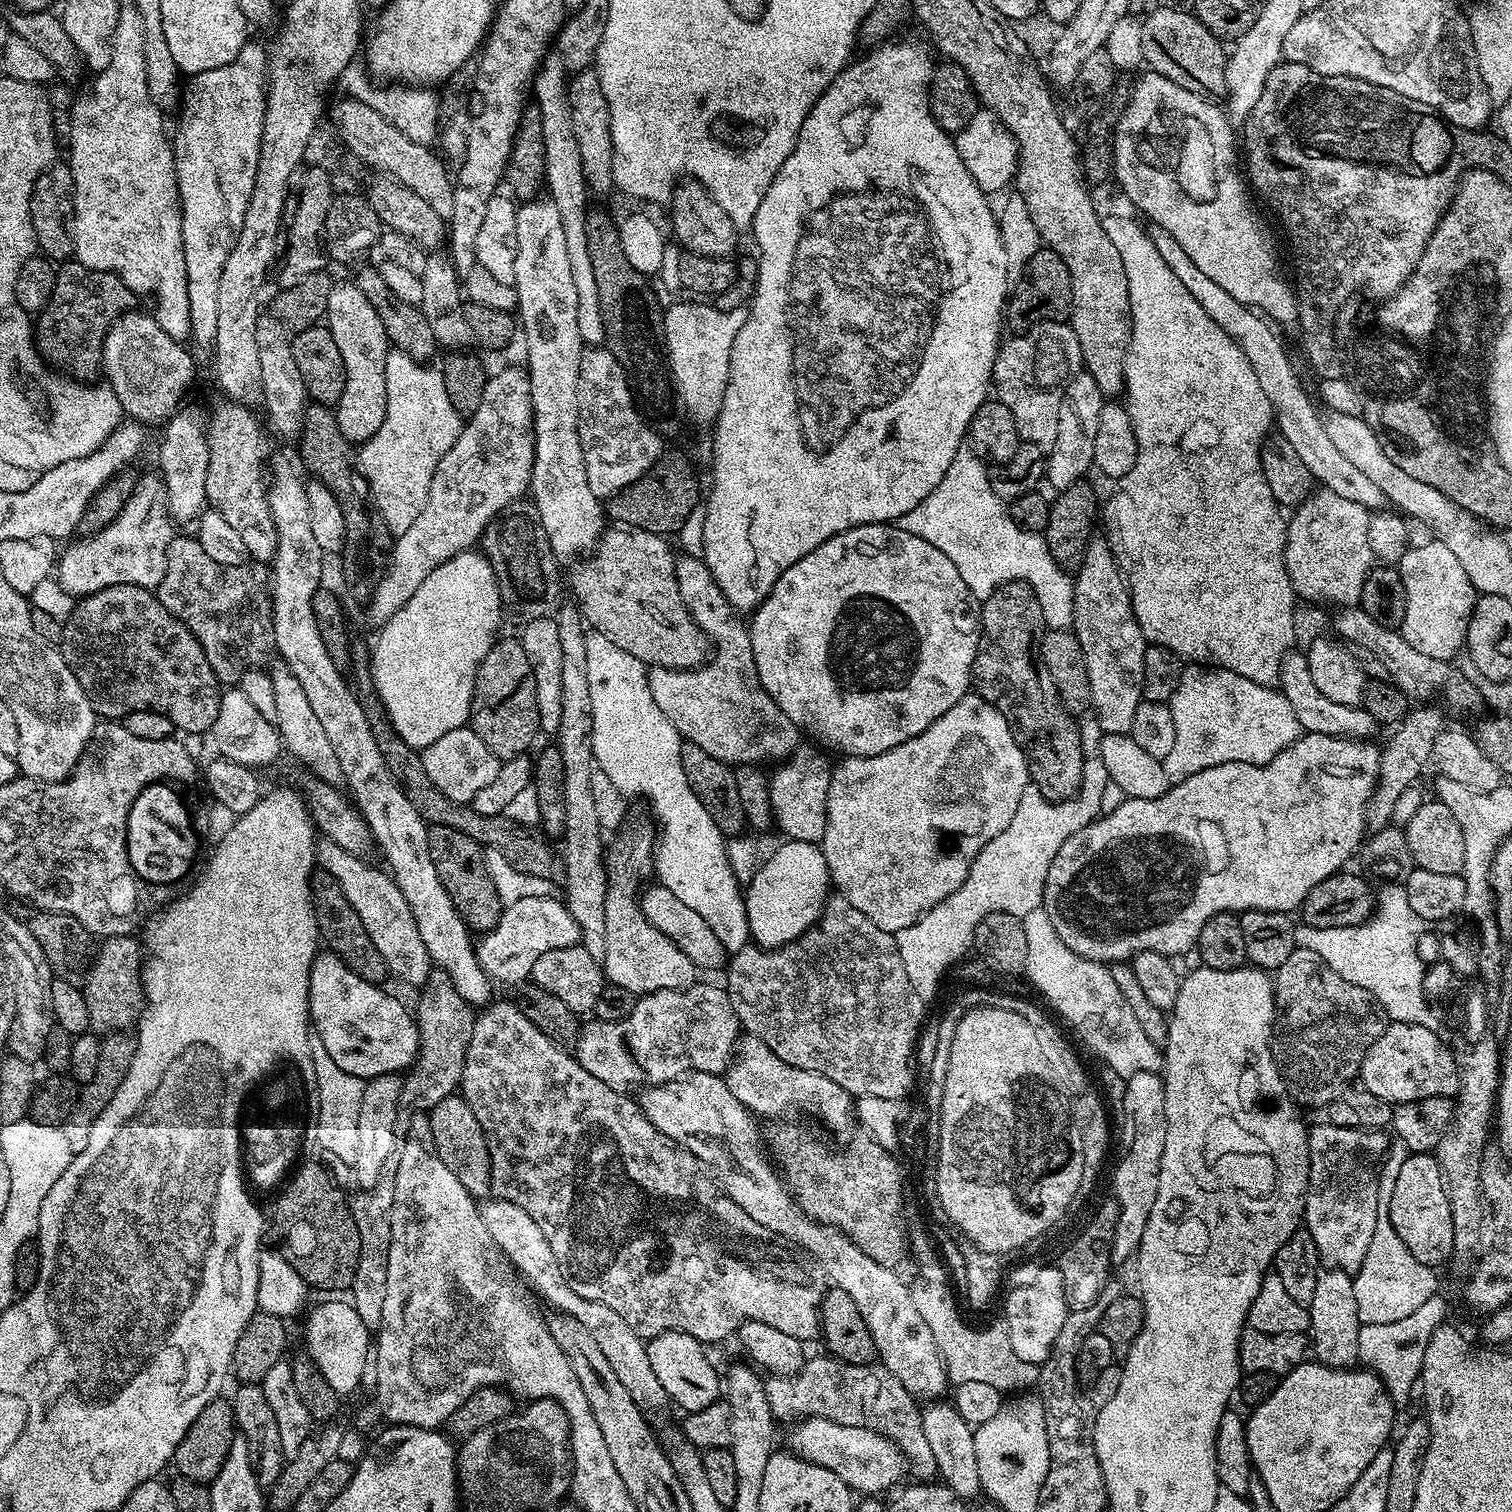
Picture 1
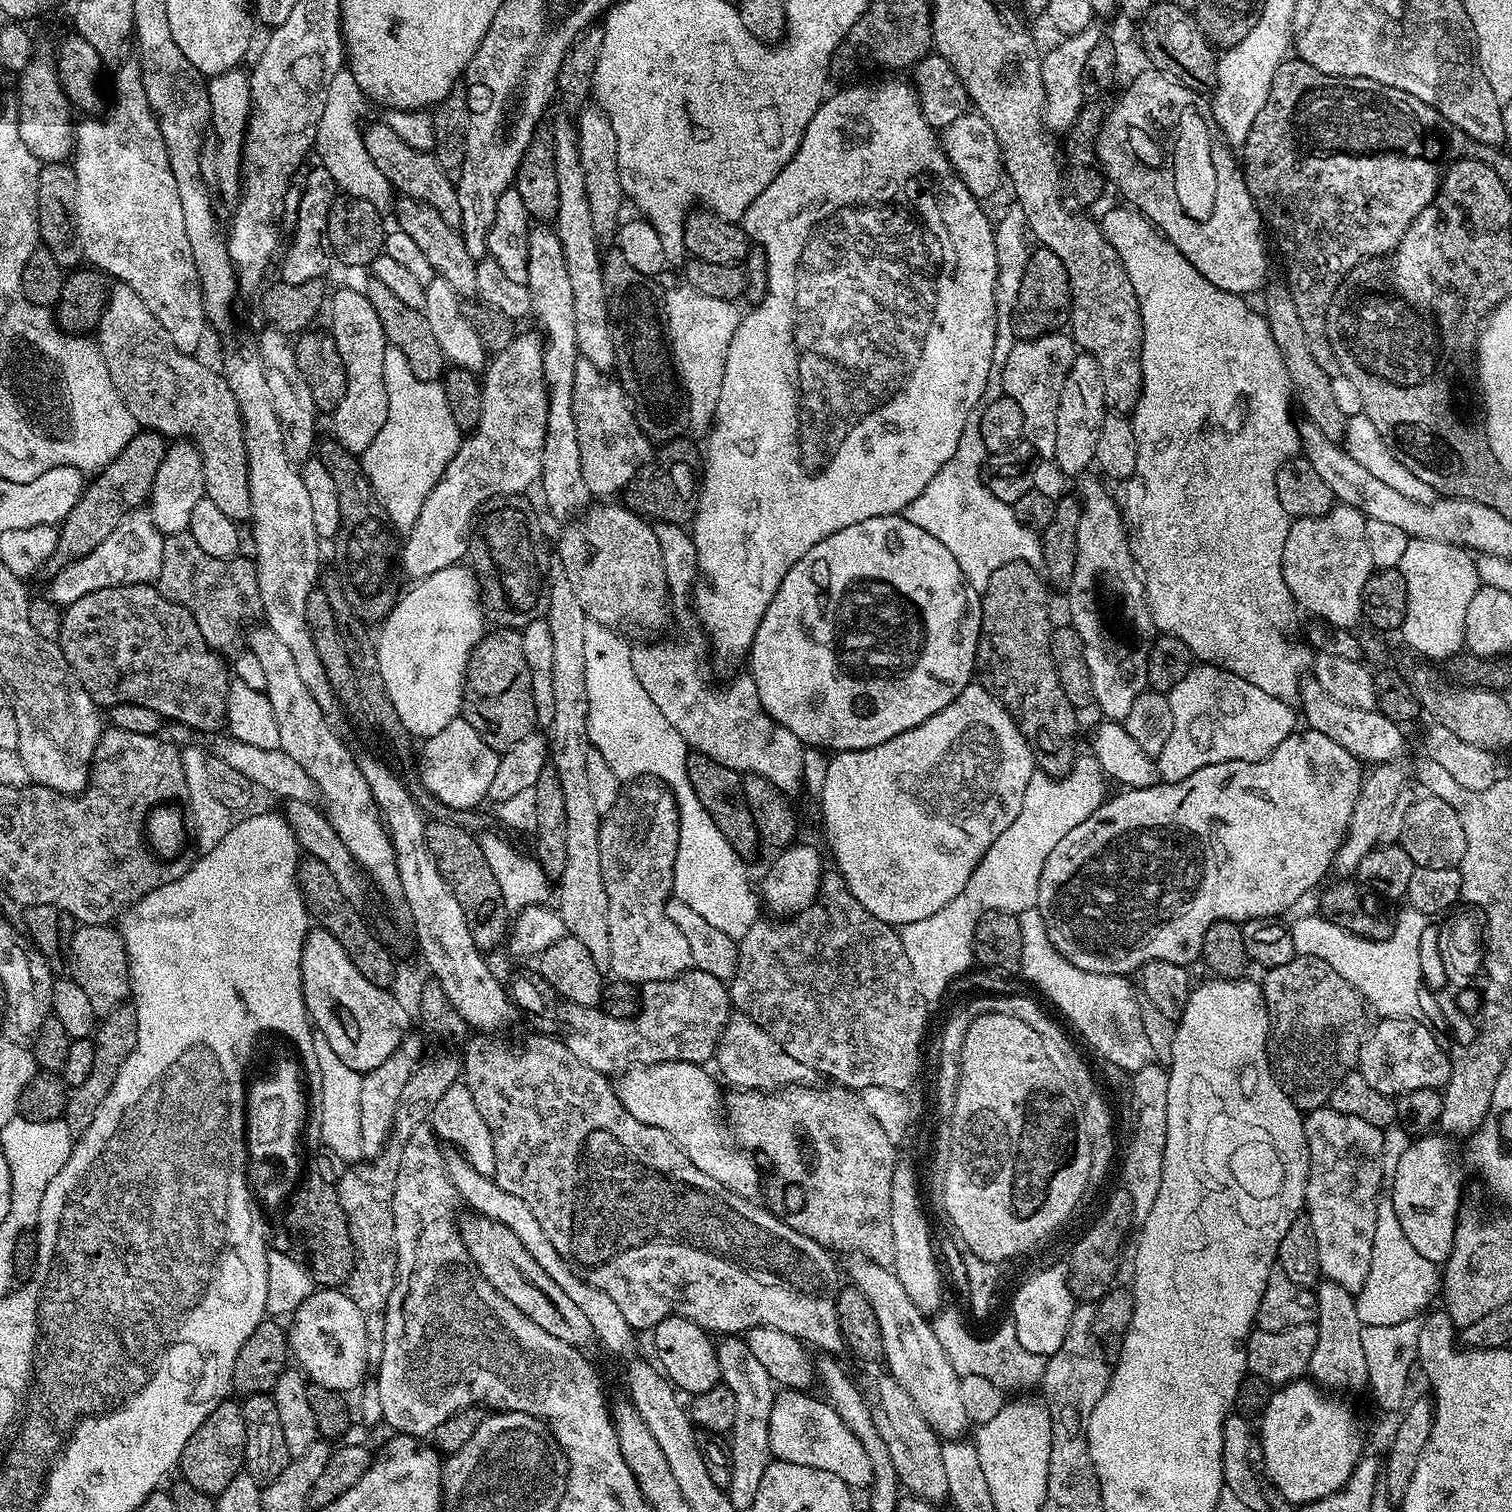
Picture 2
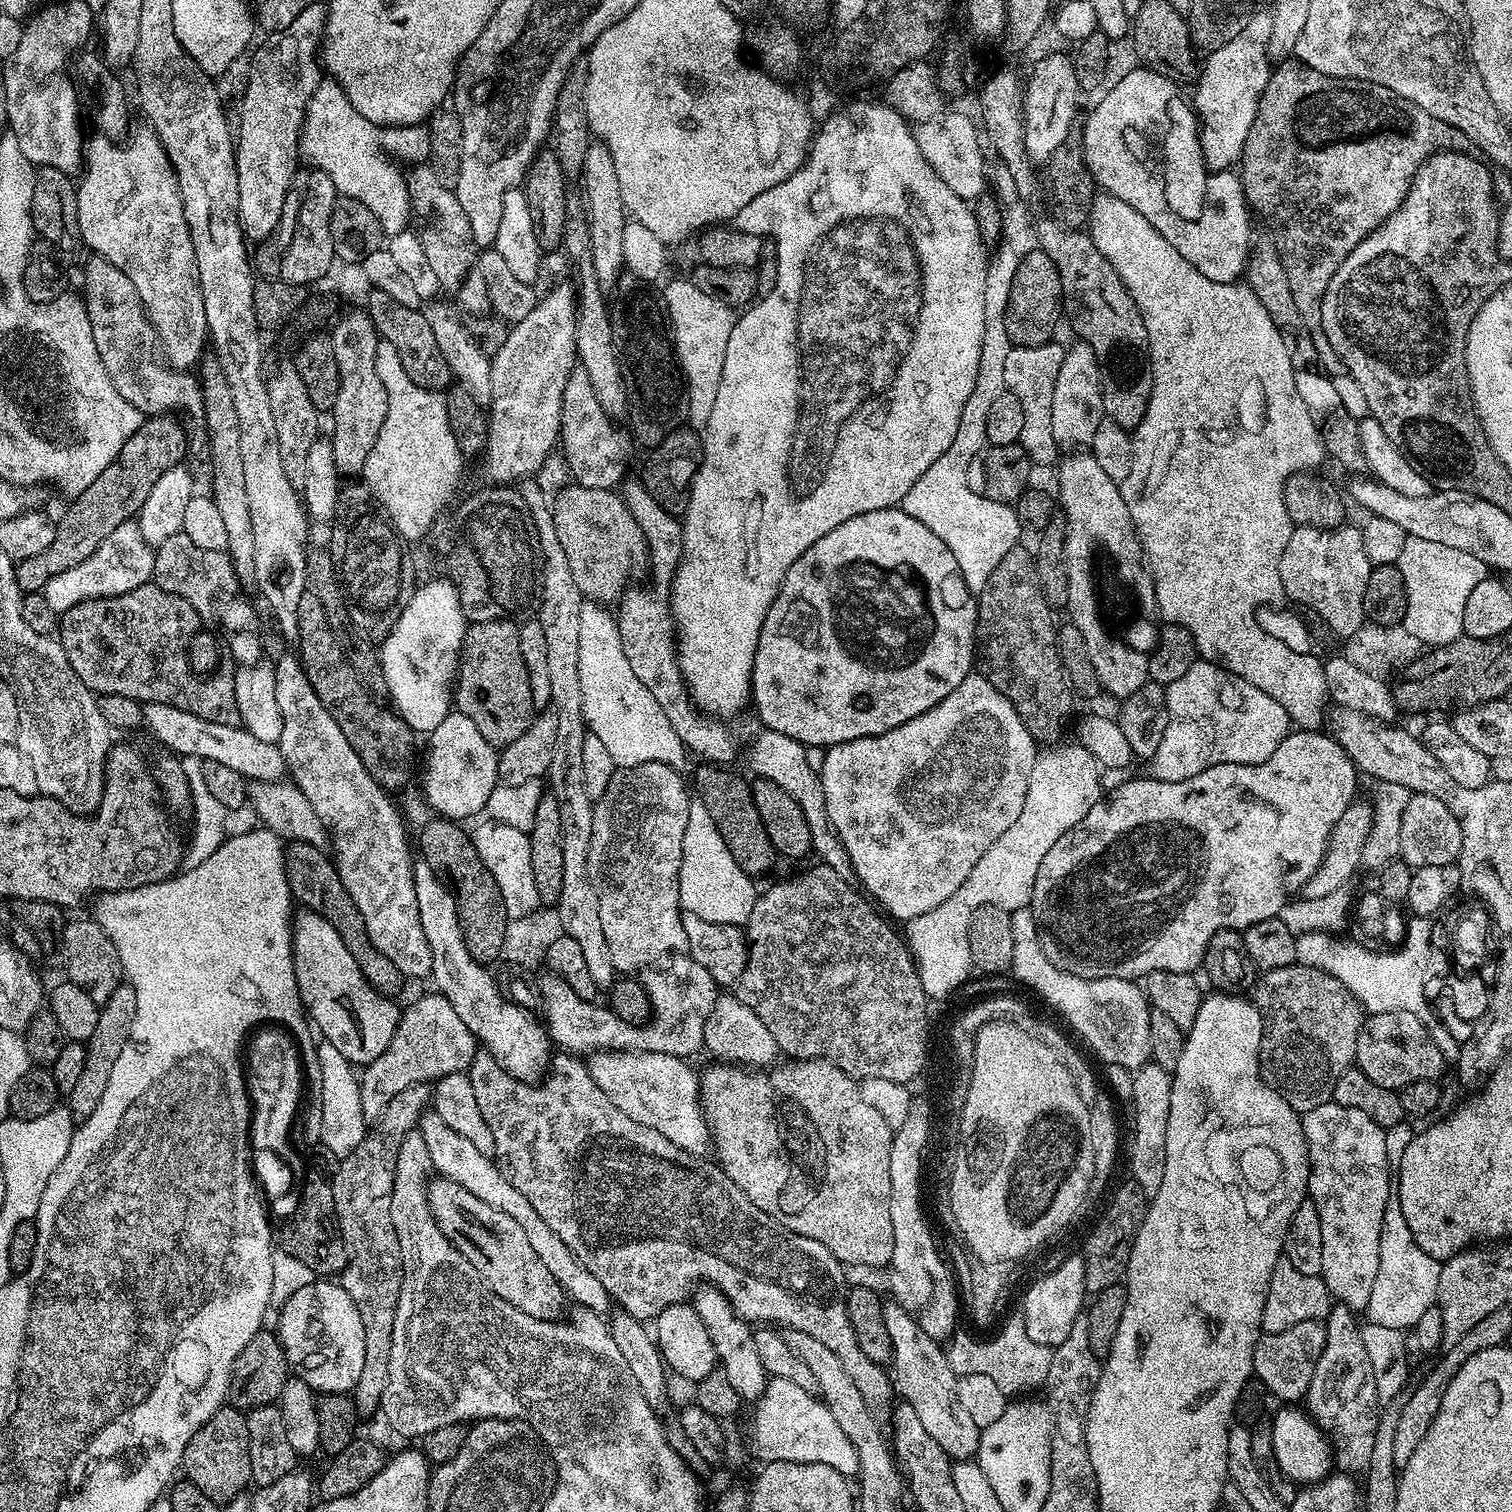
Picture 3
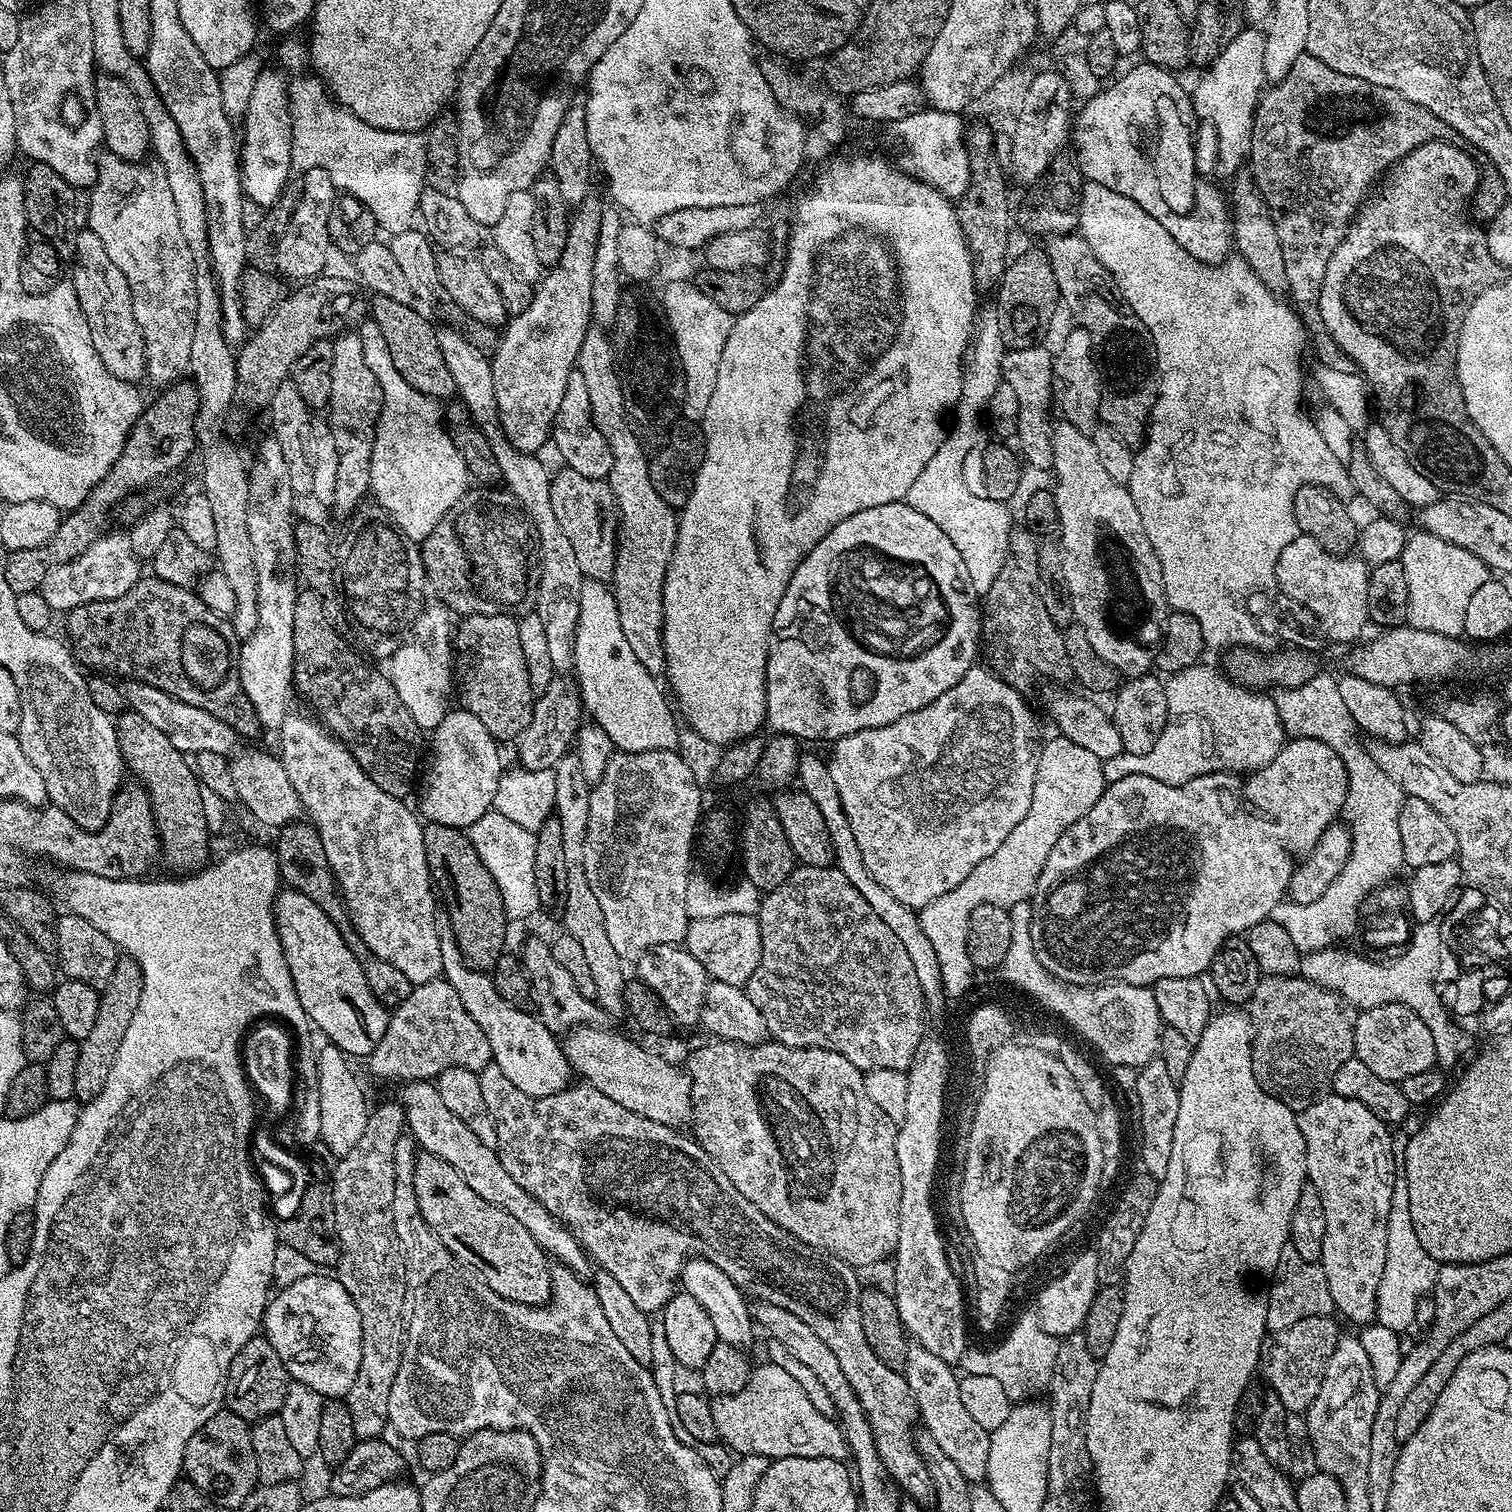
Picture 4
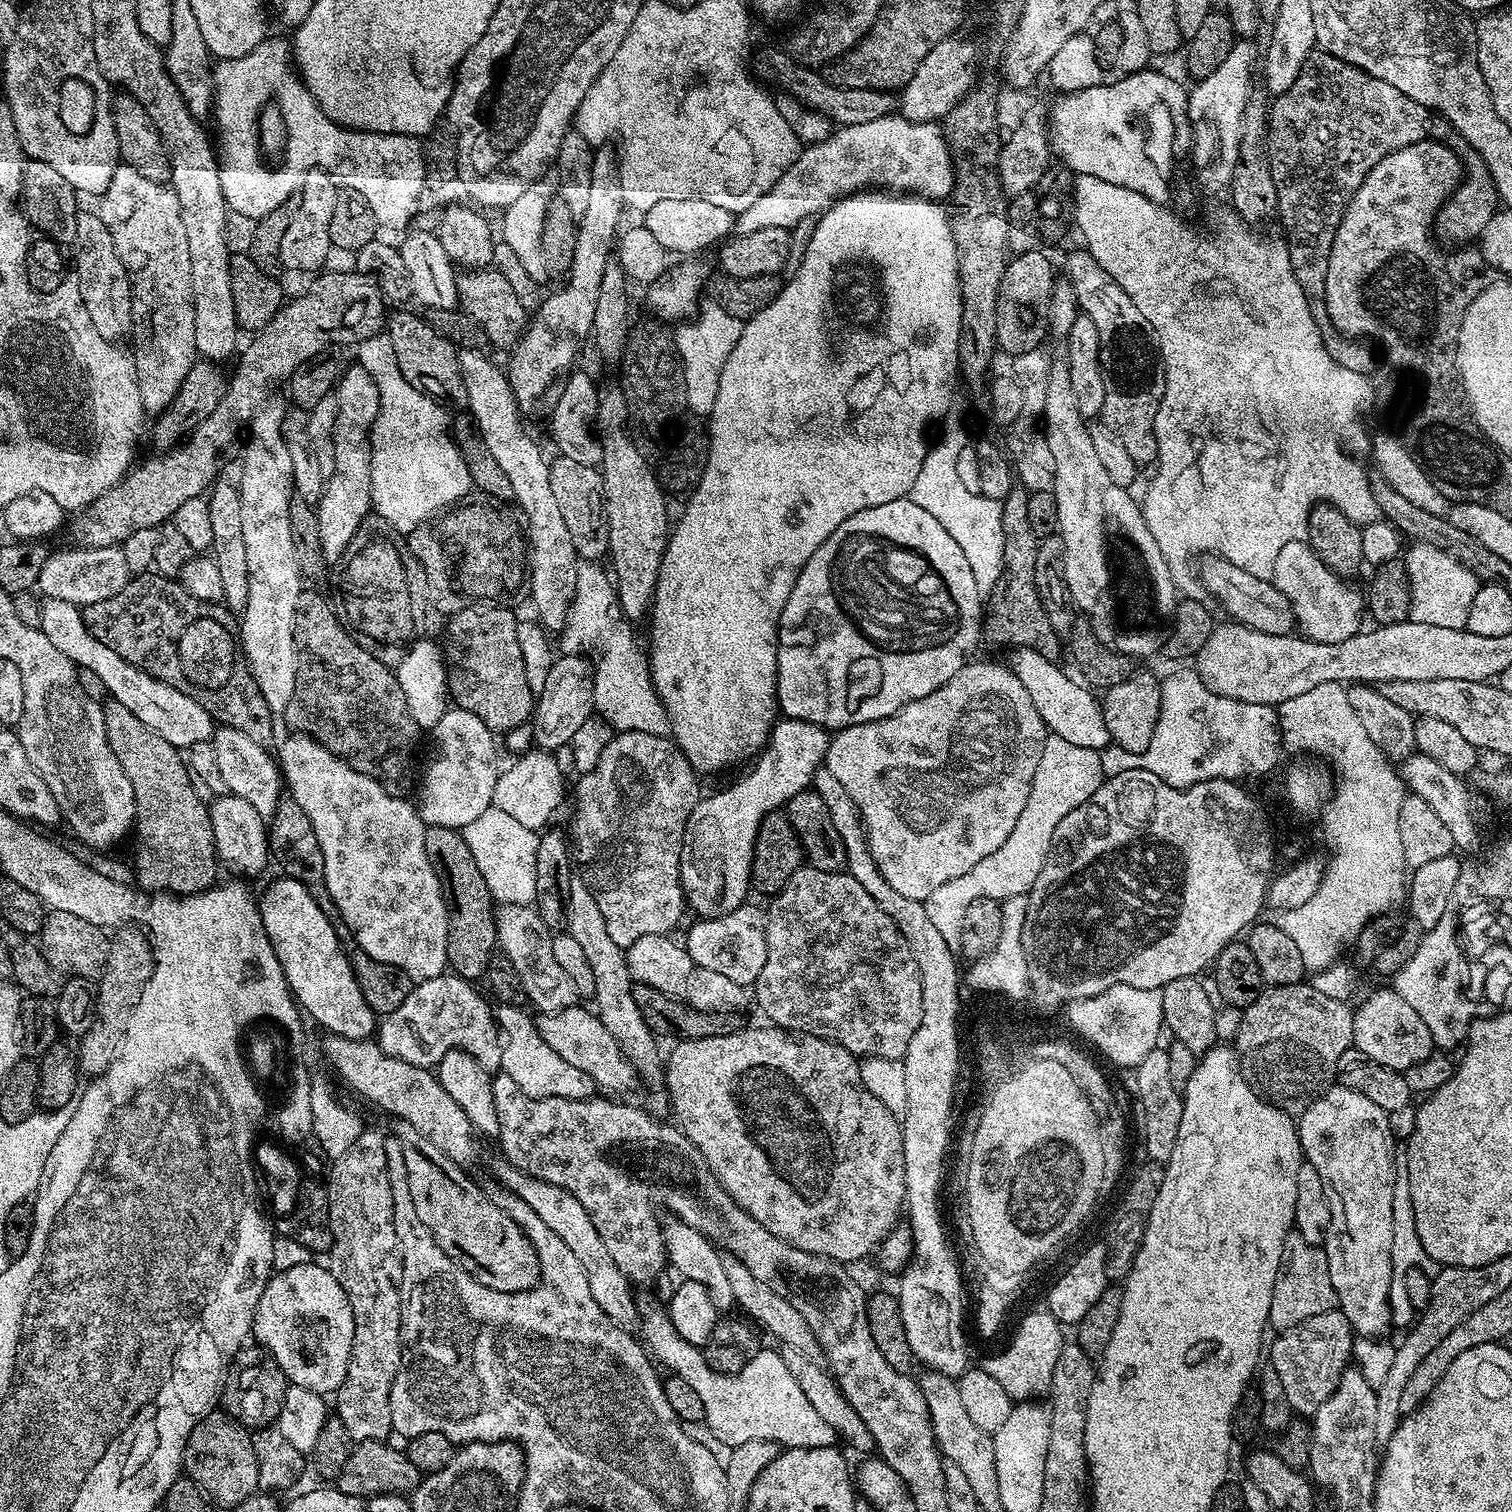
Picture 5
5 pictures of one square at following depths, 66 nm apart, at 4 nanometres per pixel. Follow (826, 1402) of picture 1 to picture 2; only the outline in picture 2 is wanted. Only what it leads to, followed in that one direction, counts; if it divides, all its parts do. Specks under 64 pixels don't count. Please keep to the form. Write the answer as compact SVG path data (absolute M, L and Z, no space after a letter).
M881 1374L876 1380L876 1401L871 1401L870 1407L874 1426L878 1426L878 1434L882 1434L886 1450L890 1450L890 1462L894 1462L897 1481L920 1500L928 1500L935 1505L939 1505L940 1500L947 1501L948 1487L942 1467L941 1437L928 1425L926 1418L918 1414L918 1406L914 1406L910 1394L898 1386L894 1377Z

